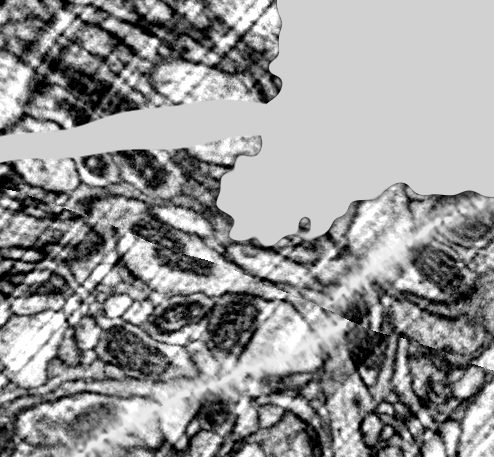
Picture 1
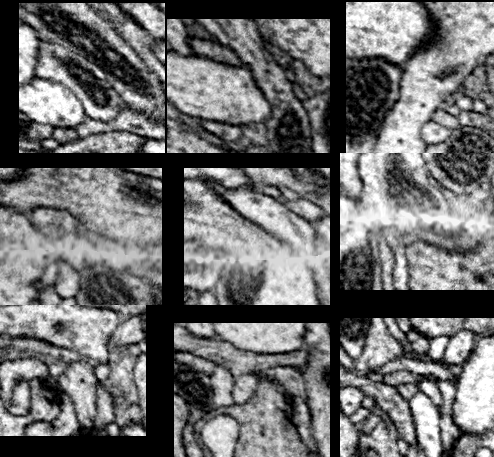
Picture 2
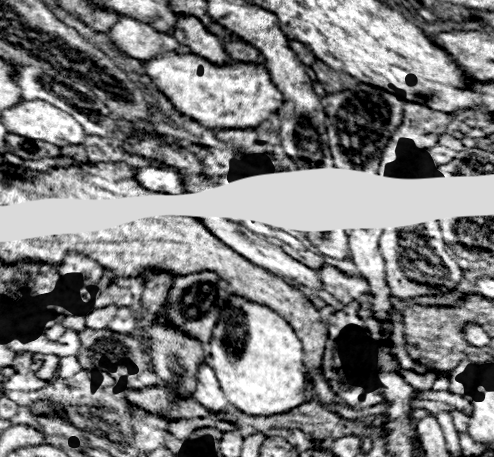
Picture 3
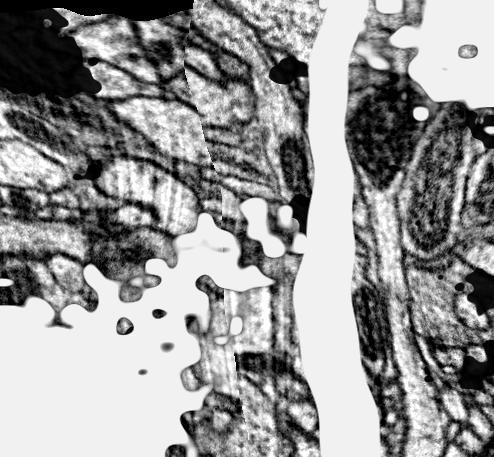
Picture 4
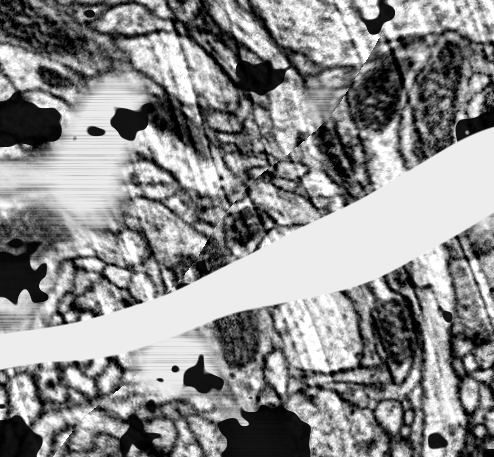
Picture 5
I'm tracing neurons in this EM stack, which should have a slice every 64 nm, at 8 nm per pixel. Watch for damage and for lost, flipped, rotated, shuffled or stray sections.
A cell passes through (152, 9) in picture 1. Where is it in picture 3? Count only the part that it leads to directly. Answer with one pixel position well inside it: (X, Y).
(190, 29)

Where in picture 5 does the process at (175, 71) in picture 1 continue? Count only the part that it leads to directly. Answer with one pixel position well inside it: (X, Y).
(185, 68)

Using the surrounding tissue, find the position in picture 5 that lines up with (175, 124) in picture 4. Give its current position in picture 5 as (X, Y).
(186, 61)

